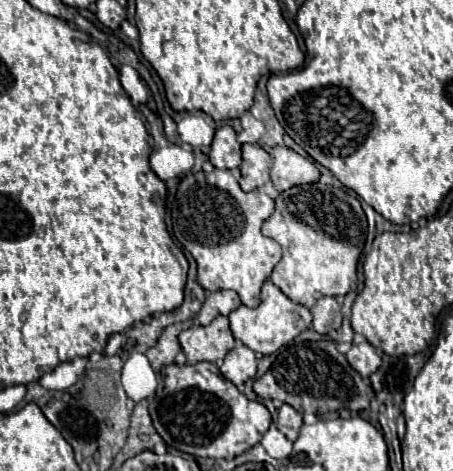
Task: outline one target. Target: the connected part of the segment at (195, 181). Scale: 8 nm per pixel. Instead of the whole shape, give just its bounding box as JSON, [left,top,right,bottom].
[174,171,282,307]

